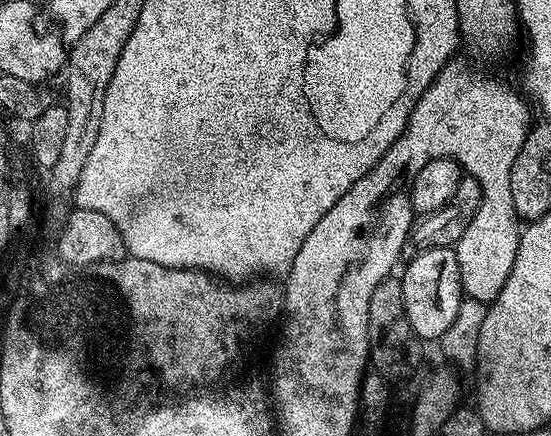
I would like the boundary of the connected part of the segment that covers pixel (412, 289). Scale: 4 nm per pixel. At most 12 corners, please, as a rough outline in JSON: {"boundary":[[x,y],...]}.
{"boundary":[[454,248],[415,253],[405,315],[424,342],[446,335],[465,298]]}

